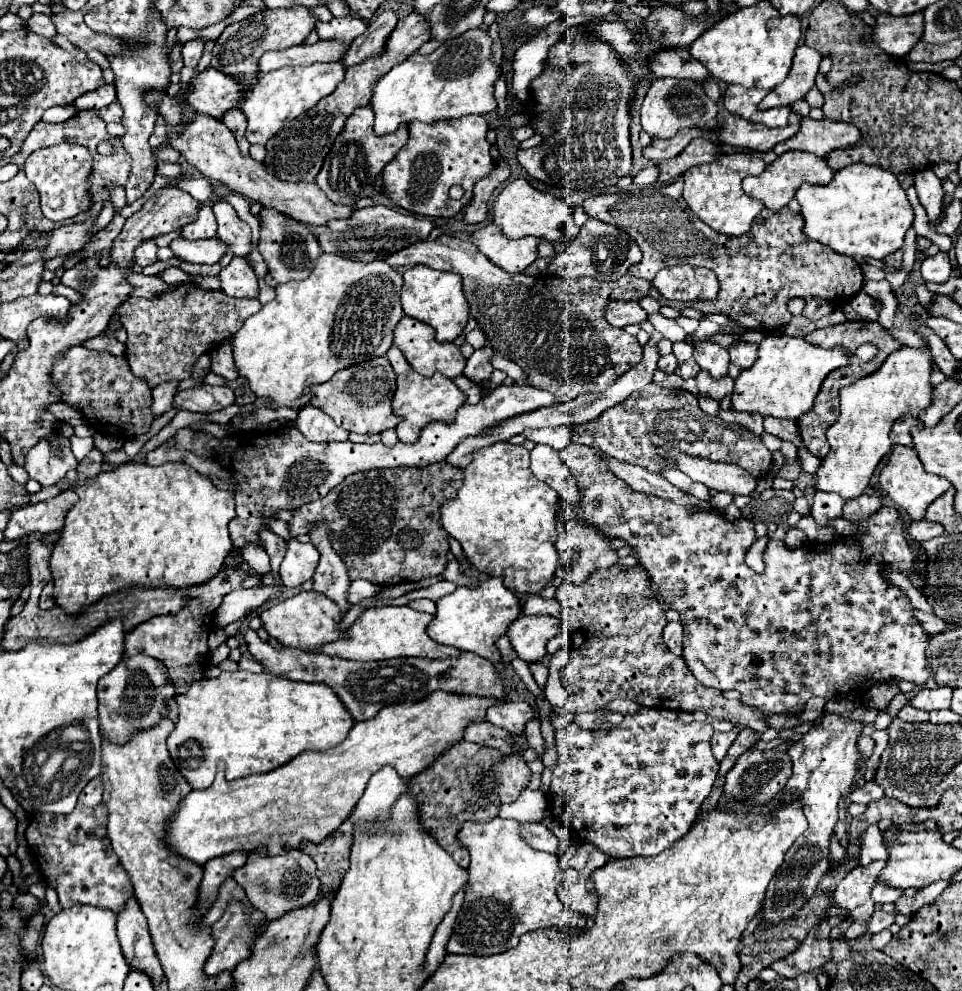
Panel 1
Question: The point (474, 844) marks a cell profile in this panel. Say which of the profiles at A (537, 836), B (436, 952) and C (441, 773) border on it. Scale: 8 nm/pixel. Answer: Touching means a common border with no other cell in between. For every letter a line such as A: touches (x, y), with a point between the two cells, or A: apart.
A: touches (531, 844)
B: touches (455, 920)
C: touches (461, 828)

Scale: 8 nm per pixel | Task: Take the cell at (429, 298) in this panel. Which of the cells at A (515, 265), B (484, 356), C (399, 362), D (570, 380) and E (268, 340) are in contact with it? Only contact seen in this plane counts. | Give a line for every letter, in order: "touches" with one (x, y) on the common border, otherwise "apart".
A: apart
B: apart
C: apart
D: touches (452, 272)
E: touches (400, 296)

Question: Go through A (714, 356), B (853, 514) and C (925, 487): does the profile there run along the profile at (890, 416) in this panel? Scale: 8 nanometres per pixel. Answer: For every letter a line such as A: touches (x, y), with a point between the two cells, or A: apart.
A: apart
B: touches (855, 497)
C: touches (884, 459)

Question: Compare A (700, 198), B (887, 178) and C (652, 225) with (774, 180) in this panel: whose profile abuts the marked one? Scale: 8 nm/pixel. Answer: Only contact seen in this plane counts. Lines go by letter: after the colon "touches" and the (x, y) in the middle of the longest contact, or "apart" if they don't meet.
A: touches (747, 193)
B: touches (815, 183)
C: touches (775, 210)

